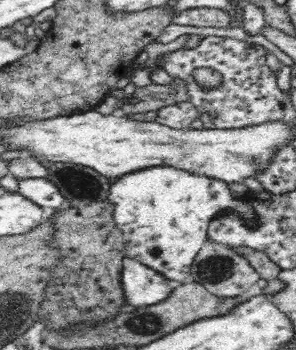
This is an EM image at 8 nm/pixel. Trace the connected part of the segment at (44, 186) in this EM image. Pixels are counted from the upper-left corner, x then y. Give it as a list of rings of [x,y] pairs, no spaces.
[[[47,178],[19,180],[18,192],[48,212],[61,209],[66,201],[57,185]]]

